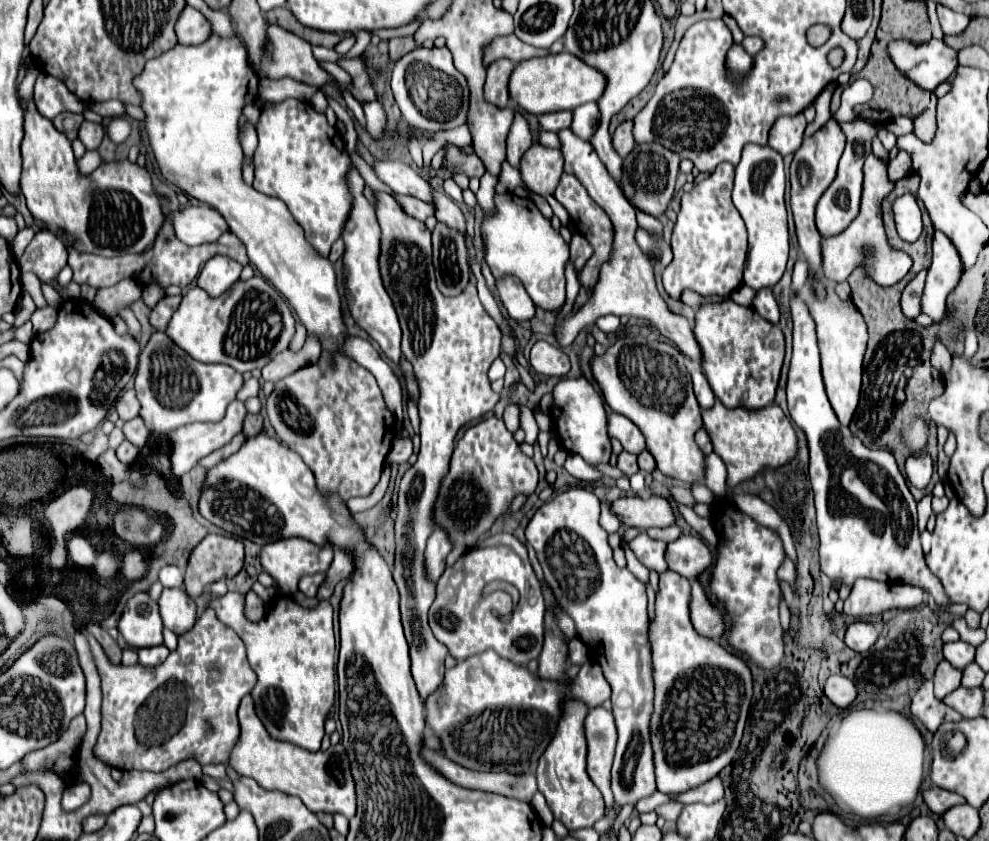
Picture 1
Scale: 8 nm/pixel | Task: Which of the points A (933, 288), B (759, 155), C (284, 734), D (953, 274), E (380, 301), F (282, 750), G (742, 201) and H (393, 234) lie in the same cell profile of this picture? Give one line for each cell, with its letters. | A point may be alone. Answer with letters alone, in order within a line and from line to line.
A D
B G
C
E
F
H

